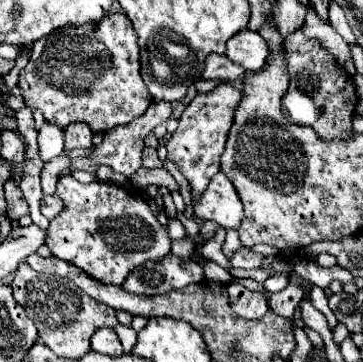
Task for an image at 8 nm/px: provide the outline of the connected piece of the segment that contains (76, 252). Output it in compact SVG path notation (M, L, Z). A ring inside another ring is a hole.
M72 175L60 177L56 193L64 201L64 209L58 217L50 221L46 245L54 257L74 263L92 279L98 279L100 283L106 283L106 285L122 285L126 275L134 267L142 265L144 261L158 261L166 255L166 245L170 245L170 237L162 229L162 225L158 223L158 219L154 217L154 213L150 211L148 203L142 199L140 193L130 193L122 187L116 187L112 183L102 183L102 181L84 185L76 181Z

